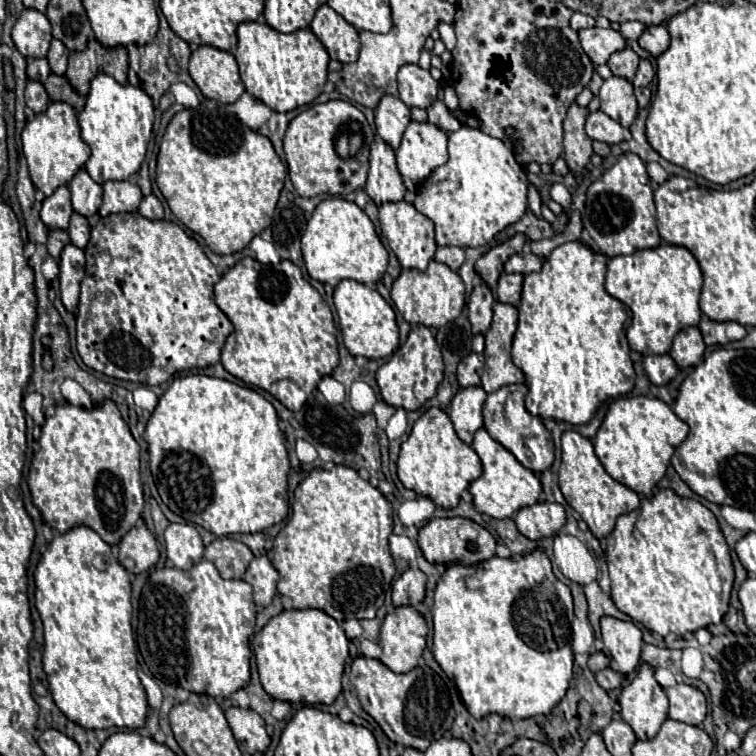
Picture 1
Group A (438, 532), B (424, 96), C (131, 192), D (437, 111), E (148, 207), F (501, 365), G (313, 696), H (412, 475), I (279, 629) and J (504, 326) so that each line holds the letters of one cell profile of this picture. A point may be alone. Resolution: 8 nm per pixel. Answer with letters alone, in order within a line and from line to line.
A
B
C
D
E
F J
G I
H

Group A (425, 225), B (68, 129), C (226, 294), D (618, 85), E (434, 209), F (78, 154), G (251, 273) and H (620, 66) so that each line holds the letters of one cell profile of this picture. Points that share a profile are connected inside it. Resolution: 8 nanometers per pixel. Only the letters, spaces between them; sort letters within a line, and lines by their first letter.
A
B F
C G
D
E
H

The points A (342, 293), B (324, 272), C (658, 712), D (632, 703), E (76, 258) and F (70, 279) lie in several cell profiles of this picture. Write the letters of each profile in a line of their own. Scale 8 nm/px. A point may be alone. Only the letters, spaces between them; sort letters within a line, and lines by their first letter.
A
B
C D
E F

